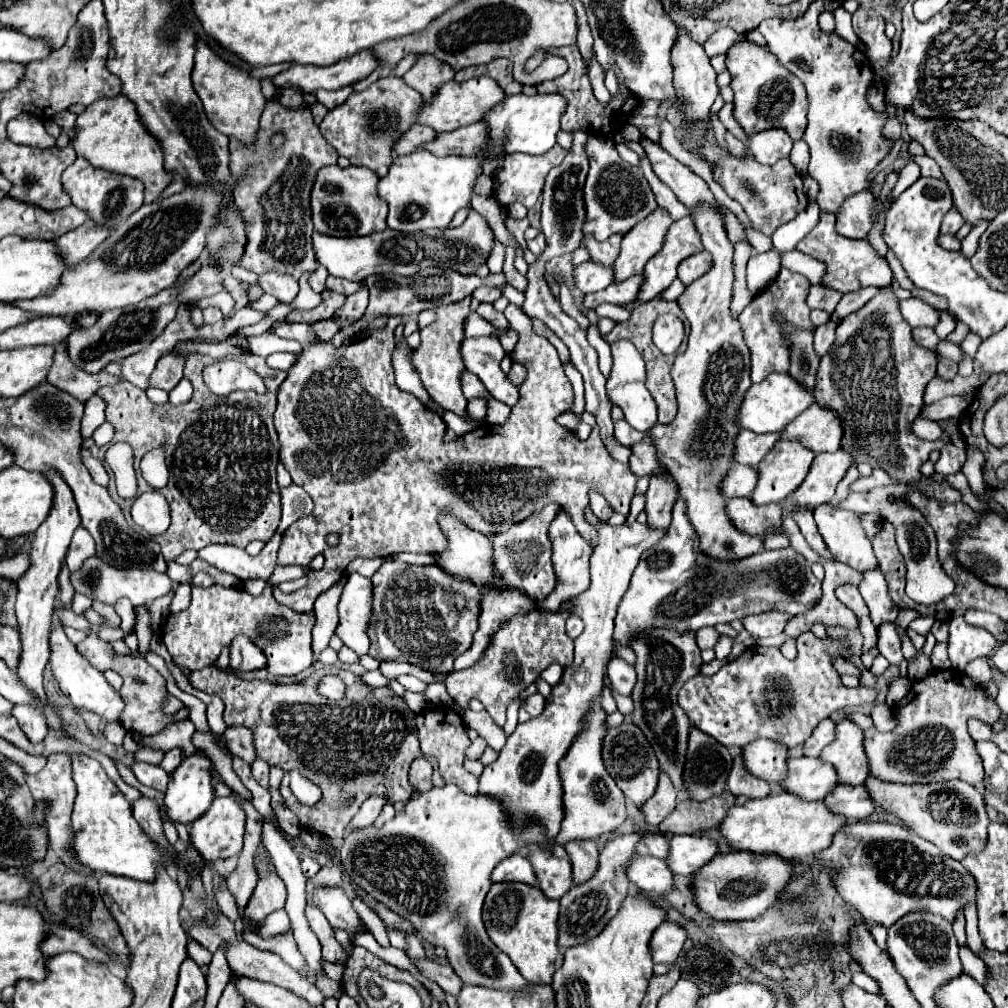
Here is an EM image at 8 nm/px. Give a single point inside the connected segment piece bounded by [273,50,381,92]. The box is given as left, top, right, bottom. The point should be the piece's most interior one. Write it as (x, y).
(309, 78)

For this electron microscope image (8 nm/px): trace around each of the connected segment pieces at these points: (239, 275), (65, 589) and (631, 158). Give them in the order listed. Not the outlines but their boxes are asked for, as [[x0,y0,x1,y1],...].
[[231,266,258,284],[59,568,75,608],[615,143,640,166]]

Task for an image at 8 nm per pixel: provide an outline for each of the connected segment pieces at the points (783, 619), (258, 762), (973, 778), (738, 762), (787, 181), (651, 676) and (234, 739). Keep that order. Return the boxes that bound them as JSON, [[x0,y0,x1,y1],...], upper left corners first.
[[743,610,791,638],[251,758,271,788],[865,670,1006,784],[727,754,771,798],[703,144,809,236],[631,632,701,790],[223,726,255,764]]

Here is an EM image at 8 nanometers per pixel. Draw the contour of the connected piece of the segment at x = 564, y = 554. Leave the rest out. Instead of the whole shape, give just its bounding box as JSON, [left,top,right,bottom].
[539,510,593,612]

